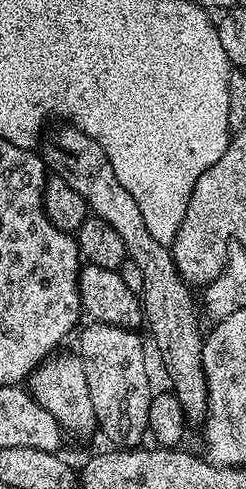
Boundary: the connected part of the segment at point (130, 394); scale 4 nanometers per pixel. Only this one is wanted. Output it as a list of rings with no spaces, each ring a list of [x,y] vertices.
[[[90,321],[89,327],[81,334],[80,357],[85,363],[87,388],[91,388],[91,404],[95,404],[95,416],[100,433],[105,433],[108,445],[122,450],[131,450],[142,445],[147,438],[148,409],[155,395],[154,388],[149,387],[149,370],[145,367],[145,350],[141,347],[141,338],[136,329],[128,330],[122,326],[112,326],[107,322]]]

